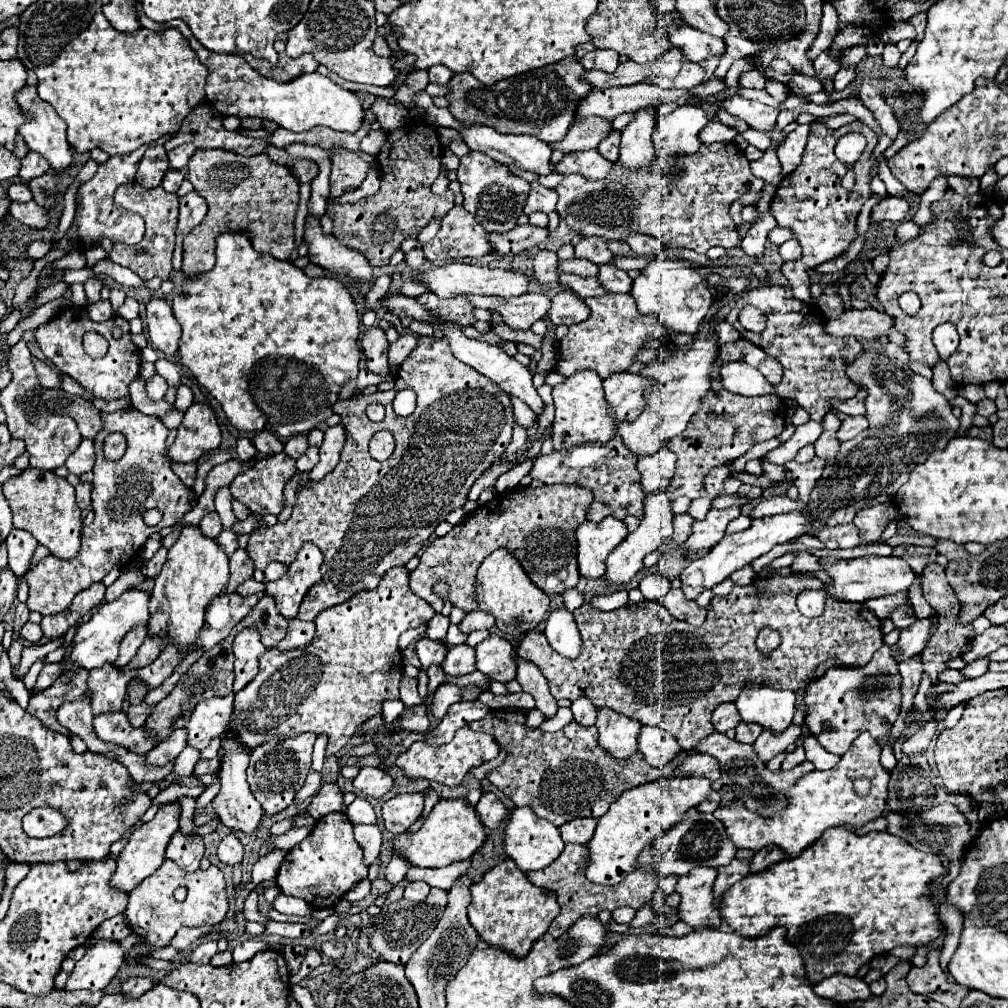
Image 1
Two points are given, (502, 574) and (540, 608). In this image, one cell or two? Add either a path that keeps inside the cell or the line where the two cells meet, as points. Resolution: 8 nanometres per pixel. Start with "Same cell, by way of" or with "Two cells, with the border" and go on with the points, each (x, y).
Same cell, by way of (525, 597)

